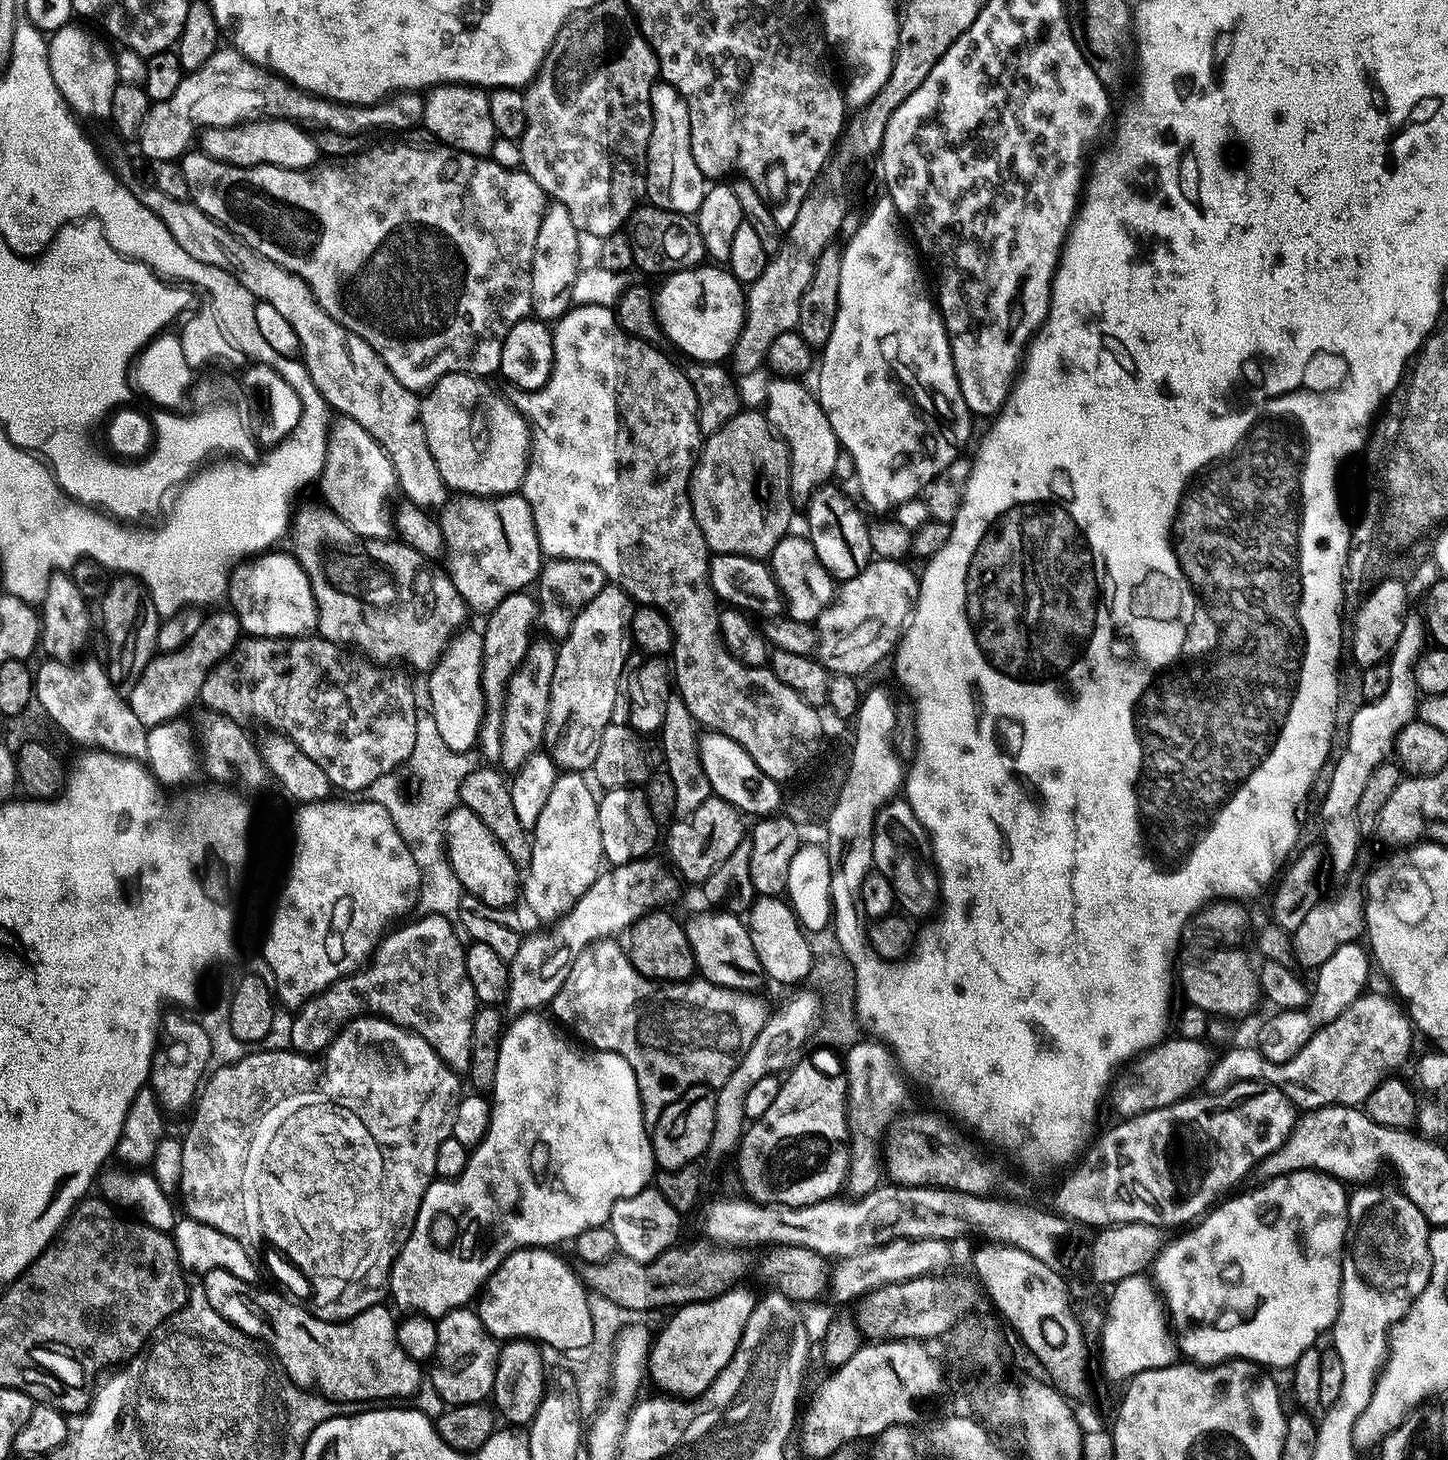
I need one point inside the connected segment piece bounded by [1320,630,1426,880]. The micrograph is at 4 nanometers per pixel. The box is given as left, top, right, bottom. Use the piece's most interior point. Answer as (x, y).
(1376, 725)

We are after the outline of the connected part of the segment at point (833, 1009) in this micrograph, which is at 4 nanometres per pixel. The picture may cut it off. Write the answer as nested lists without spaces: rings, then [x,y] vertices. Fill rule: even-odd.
[[[830,926],[807,931],[807,945],[812,948],[811,972],[806,982],[813,991],[821,993],[822,1001],[822,1021],[817,1025],[814,1040],[824,1046],[846,1052],[859,1043],[862,1036],[859,1020],[856,1019],[855,965],[853,961],[845,958],[845,952]]]

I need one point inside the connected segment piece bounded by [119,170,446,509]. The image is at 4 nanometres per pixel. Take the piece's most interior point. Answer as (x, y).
(350, 377)

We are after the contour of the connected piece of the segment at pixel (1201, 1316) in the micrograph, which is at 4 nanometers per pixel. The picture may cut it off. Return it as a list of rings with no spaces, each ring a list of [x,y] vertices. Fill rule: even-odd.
[[[1291,1172],[1289,1176],[1279,1176],[1253,1187],[1251,1189],[1252,1200],[1243,1200],[1240,1197],[1240,1204],[1236,1204],[1231,1198],[1225,1199],[1219,1206],[1213,1207],[1195,1227],[1191,1230],[1181,1231],[1179,1233],[1181,1236],[1177,1240],[1172,1241],[1171,1239],[1165,1245],[1154,1265],[1154,1273],[1156,1272],[1154,1282],[1162,1293],[1167,1315],[1170,1317],[1171,1331],[1178,1341],[1179,1351],[1183,1355],[1185,1352],[1188,1355],[1185,1357],[1191,1363],[1207,1366],[1223,1364],[1225,1360],[1235,1358],[1251,1360],[1252,1363],[1267,1366],[1269,1369],[1292,1367],[1307,1348],[1311,1348],[1317,1343],[1316,1339],[1323,1332],[1325,1335],[1331,1329],[1340,1309],[1340,1279],[1342,1278],[1340,1261],[1344,1255],[1346,1239],[1344,1231],[1348,1227],[1348,1217],[1342,1211],[1340,1188],[1342,1188],[1341,1181],[1326,1175],[1324,1172]],[[1248,1204],[1252,1204],[1252,1208],[1256,1208],[1256,1212],[1260,1212],[1260,1216],[1272,1216],[1272,1220],[1268,1220],[1268,1224],[1272,1224],[1272,1228],[1264,1228],[1264,1224],[1260,1224],[1260,1232],[1252,1232],[1252,1228],[1256,1228],[1256,1224],[1252,1224],[1252,1220],[1244,1220],[1244,1208],[1248,1208]]]

